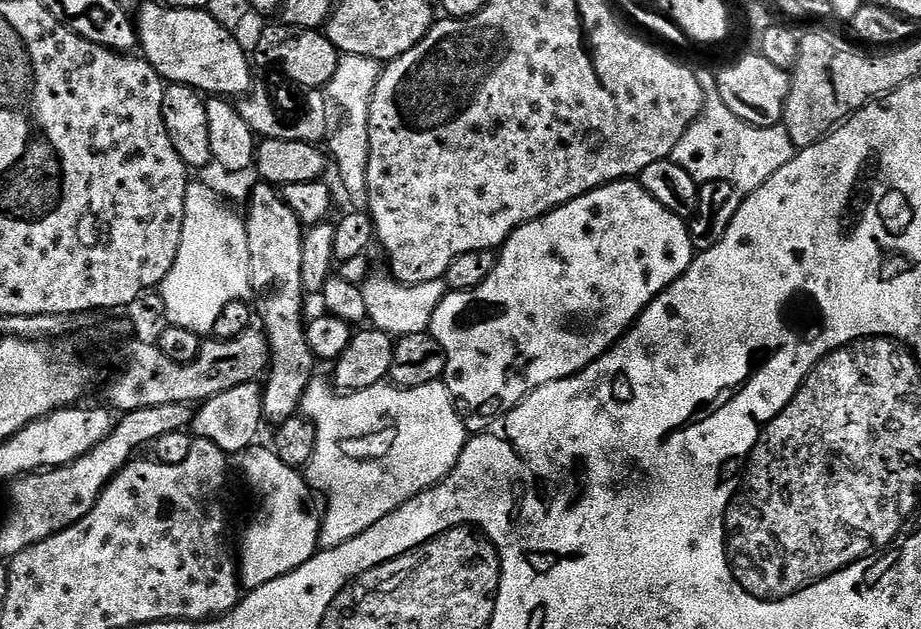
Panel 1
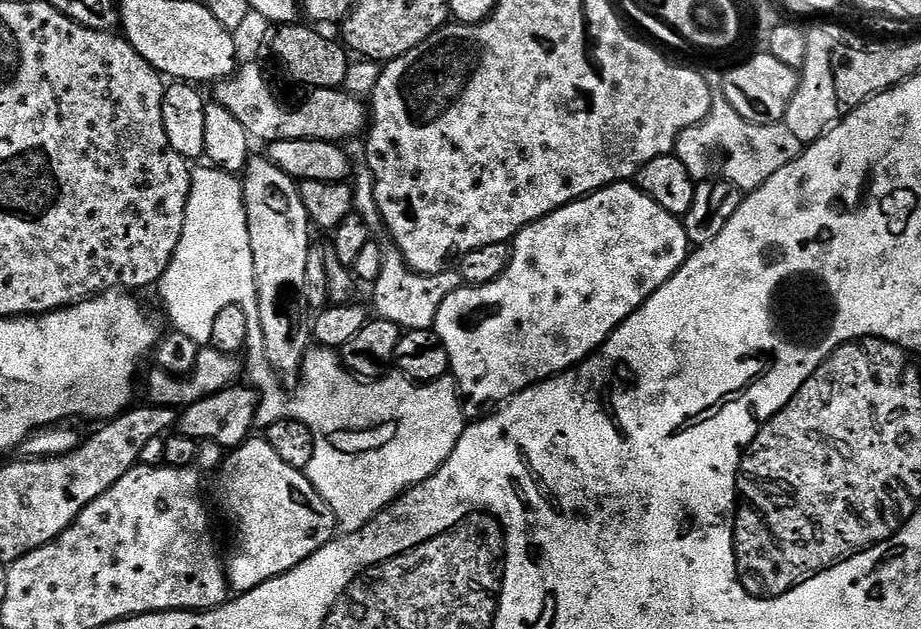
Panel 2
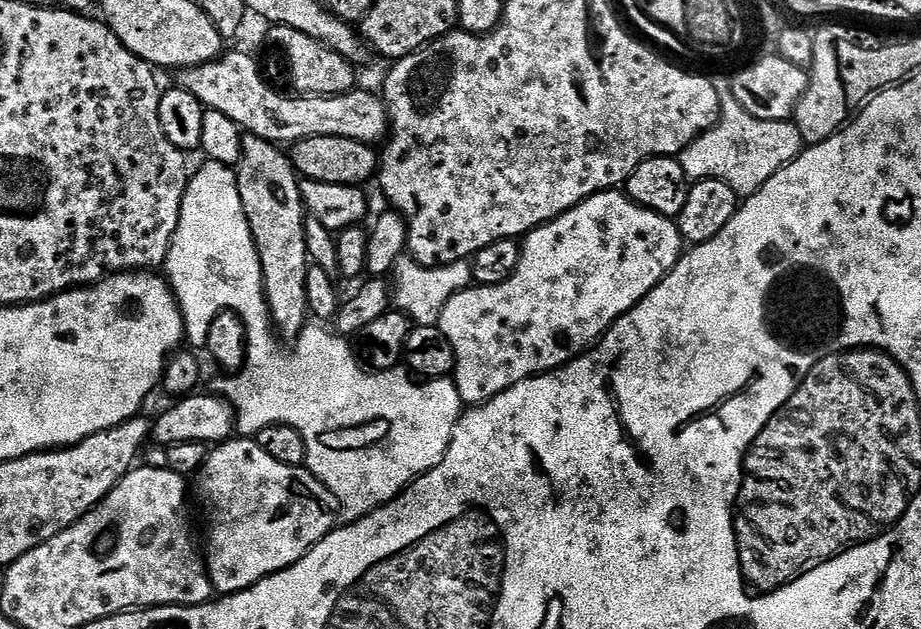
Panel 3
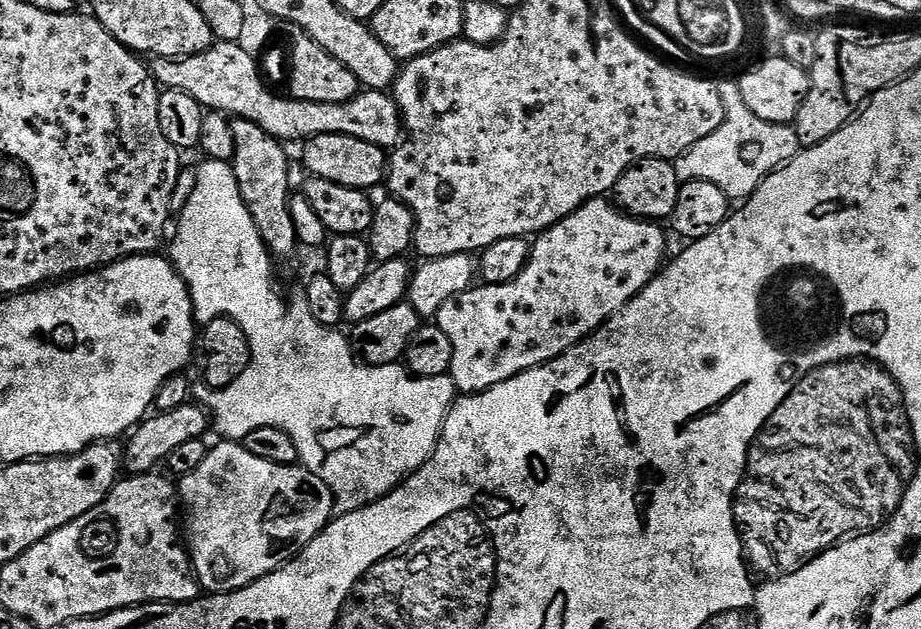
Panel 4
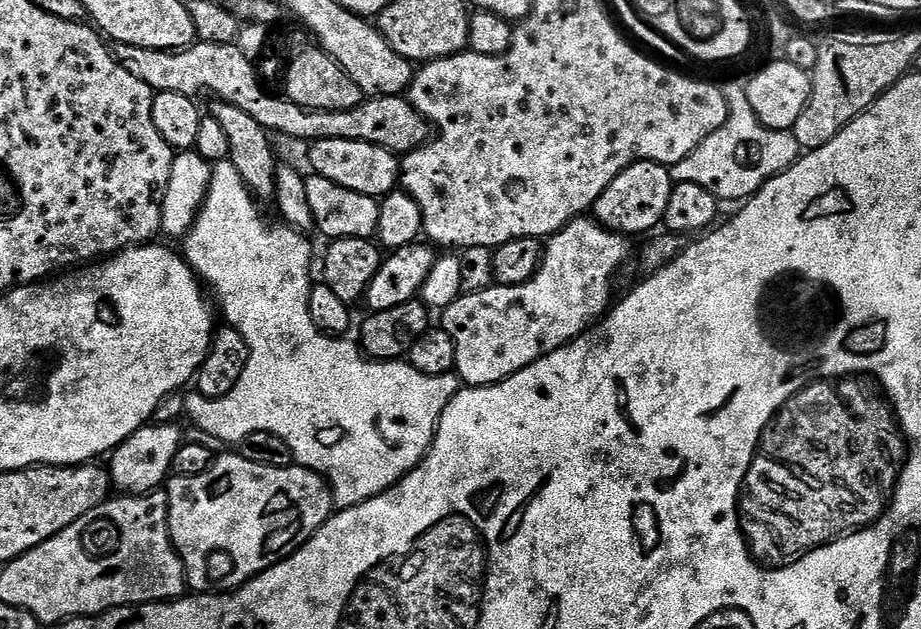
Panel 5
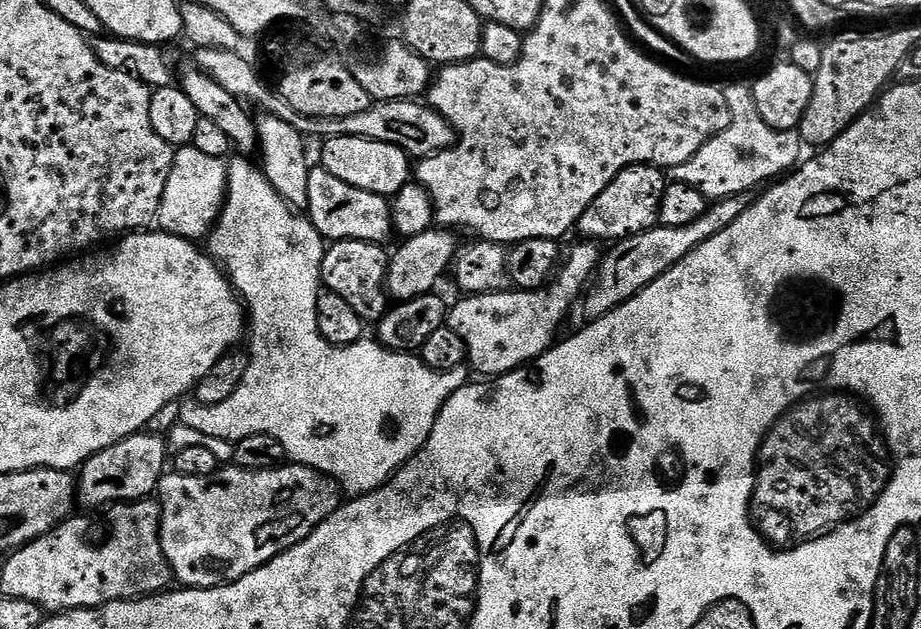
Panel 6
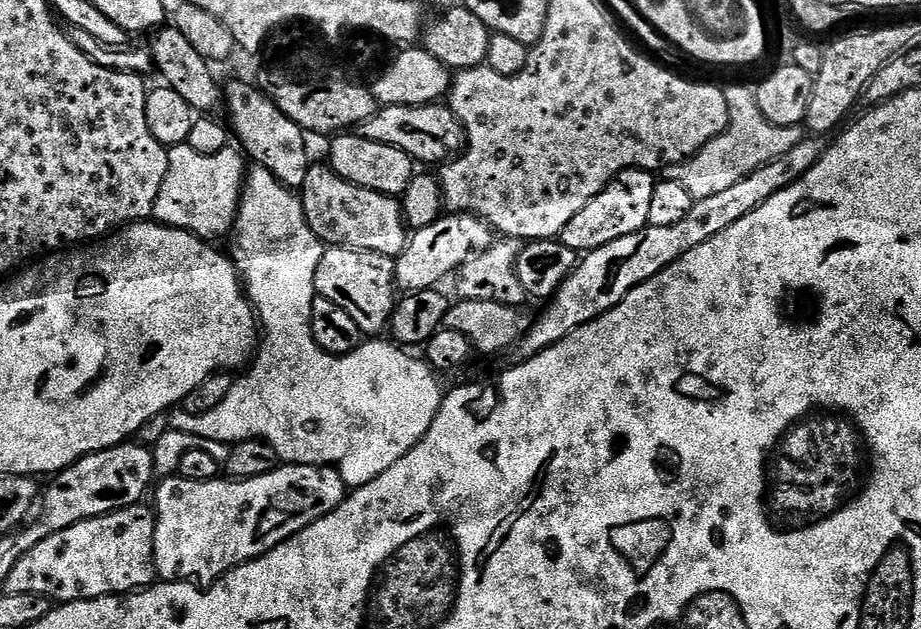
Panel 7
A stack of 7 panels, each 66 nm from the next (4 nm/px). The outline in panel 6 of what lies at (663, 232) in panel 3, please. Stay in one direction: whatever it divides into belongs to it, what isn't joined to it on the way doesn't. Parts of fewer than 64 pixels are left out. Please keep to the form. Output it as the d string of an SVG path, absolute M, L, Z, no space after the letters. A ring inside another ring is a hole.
M580 243L584 244L574 245L572 253L569 256L567 253L551 283L536 292L507 290L481 296L465 295L449 307L446 327L466 342L467 363L473 369L485 368L492 372L496 368L497 377L505 376L538 359L557 343L560 327L564 320L566 324L586 286L593 283L602 259L602 252L596 249L599 247L595 243Z

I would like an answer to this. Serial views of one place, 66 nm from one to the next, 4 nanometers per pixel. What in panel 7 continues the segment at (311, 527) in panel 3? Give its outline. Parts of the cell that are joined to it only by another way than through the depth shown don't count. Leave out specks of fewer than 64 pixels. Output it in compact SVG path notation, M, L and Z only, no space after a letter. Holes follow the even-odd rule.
M285 463L283 466L275 468L270 474L262 474L258 478L250 478L249 480L217 478L214 480L207 480L206 482L194 482L193 480L182 478L178 474L174 476L165 476L155 485L154 496L155 492L156 504L154 503L154 511L156 514L156 534L154 540L154 556L156 558L157 577L164 582L187 582L189 584L207 586L214 584L217 580L223 578L230 569L236 568L240 564L250 562L254 558L258 558L270 550L274 550L274 546L286 542L294 534L306 530L306 526L318 522L318 518L322 518L326 514L333 512L333 510L344 500L346 495L346 485L342 478L342 474L337 468L325 466L323 464Z

